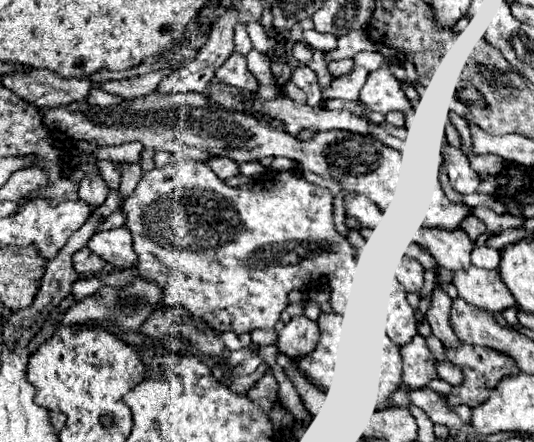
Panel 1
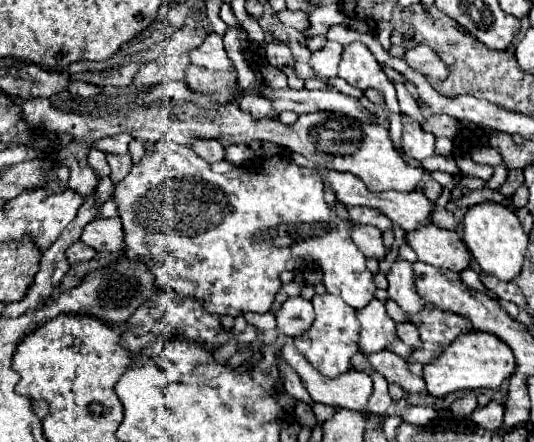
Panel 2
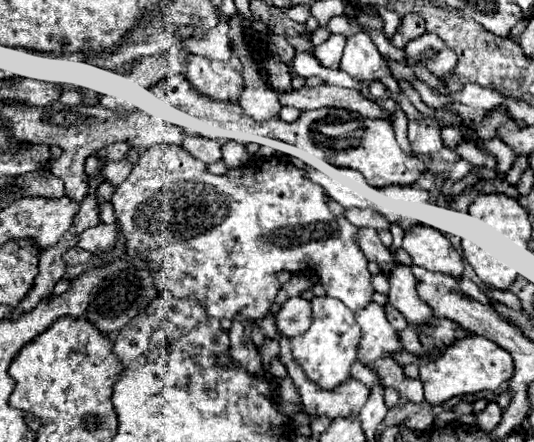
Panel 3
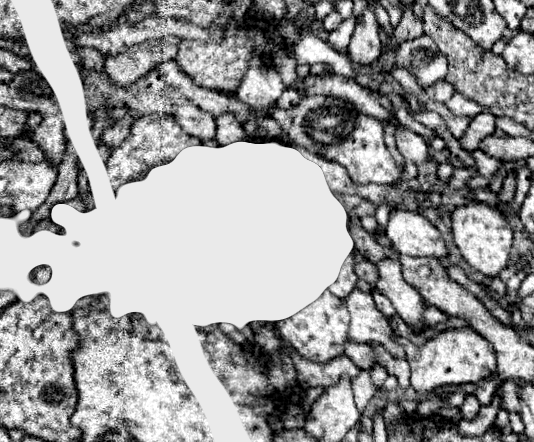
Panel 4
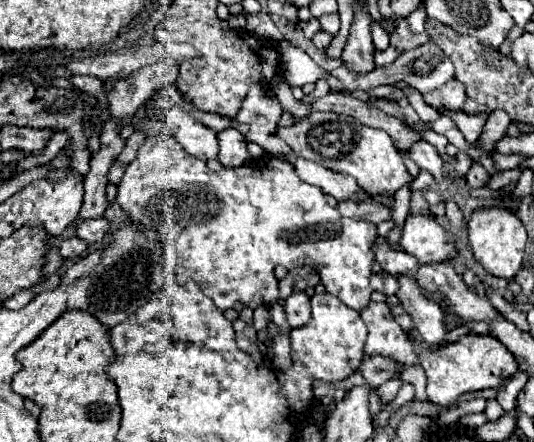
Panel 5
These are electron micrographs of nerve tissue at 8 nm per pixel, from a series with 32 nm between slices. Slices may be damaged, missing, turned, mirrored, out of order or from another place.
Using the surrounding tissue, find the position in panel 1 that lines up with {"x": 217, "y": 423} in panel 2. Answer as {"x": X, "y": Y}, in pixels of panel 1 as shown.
{"x": 214, "y": 436}

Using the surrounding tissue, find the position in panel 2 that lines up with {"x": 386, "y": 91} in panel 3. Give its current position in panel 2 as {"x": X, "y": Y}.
{"x": 383, "y": 98}

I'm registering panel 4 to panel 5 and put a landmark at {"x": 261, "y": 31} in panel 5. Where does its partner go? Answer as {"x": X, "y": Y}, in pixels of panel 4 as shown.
{"x": 270, "y": 10}

